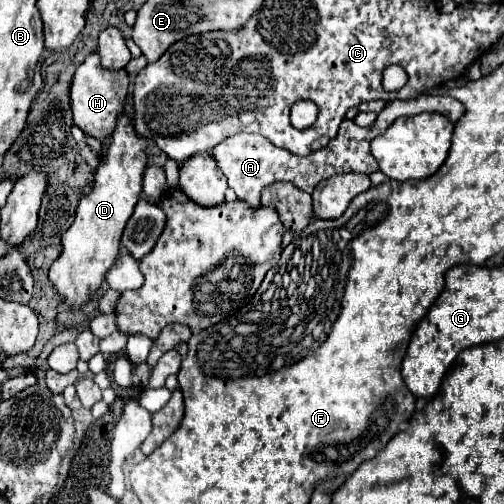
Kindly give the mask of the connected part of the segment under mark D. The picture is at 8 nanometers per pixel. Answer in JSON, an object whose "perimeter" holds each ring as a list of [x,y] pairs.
{"perimeter":[[[122,111],[110,139],[104,141],[100,165],[94,173],[94,187],[80,199],[72,227],[62,235],[62,255],[50,267],[50,283],[72,309],[84,307],[84,303],[100,289],[106,271],[114,265],[122,231],[142,191],[146,161],[146,141],[138,137],[132,119]]]}

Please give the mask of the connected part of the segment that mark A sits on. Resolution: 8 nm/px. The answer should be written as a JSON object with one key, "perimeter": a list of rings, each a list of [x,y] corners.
{"perimeter":[[[418,97],[418,99],[410,99],[410,101],[390,101],[382,113],[378,115],[378,119],[374,121],[374,125],[370,127],[358,127],[354,121],[342,121],[342,127],[338,131],[338,135],[326,145],[322,147],[322,151],[314,151],[314,155],[308,157],[296,157],[286,149],[274,147],[266,137],[262,135],[250,135],[250,133],[238,133],[228,137],[226,141],[222,141],[218,147],[214,147],[214,159],[220,165],[222,173],[228,179],[228,187],[232,187],[238,195],[238,199],[250,203],[252,207],[260,205],[260,191],[262,187],[268,187],[270,183],[276,181],[290,181],[296,187],[300,187],[306,193],[312,193],[316,183],[320,183],[322,179],[328,179],[332,175],[338,173],[364,173],[370,175],[374,171],[378,171],[378,163],[370,153],[370,141],[378,135],[382,135],[398,117],[402,115],[418,115],[424,111],[432,111],[432,113],[440,113],[444,117],[448,117],[452,123],[456,123],[462,115],[464,115],[464,105],[454,99],[454,97]]]}

